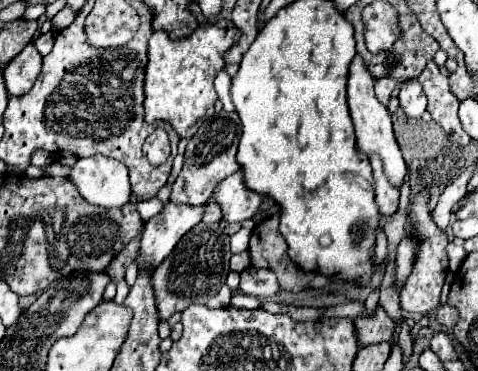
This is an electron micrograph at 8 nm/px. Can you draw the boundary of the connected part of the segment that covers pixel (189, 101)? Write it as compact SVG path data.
M219 19L209 25L199 25L189 37L173 41L167 37L165 31L157 31L149 39L147 51L147 65L145 65L145 123L153 121L167 121L179 137L191 137L193 129L197 129L205 119L215 115L215 101L217 93L213 87L215 75L225 67L225 53L233 45L235 27L227 19Z

